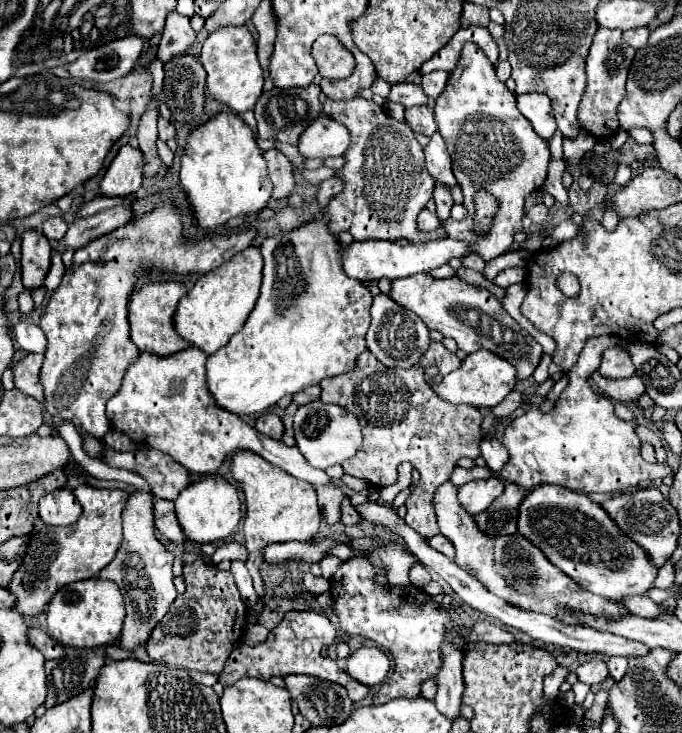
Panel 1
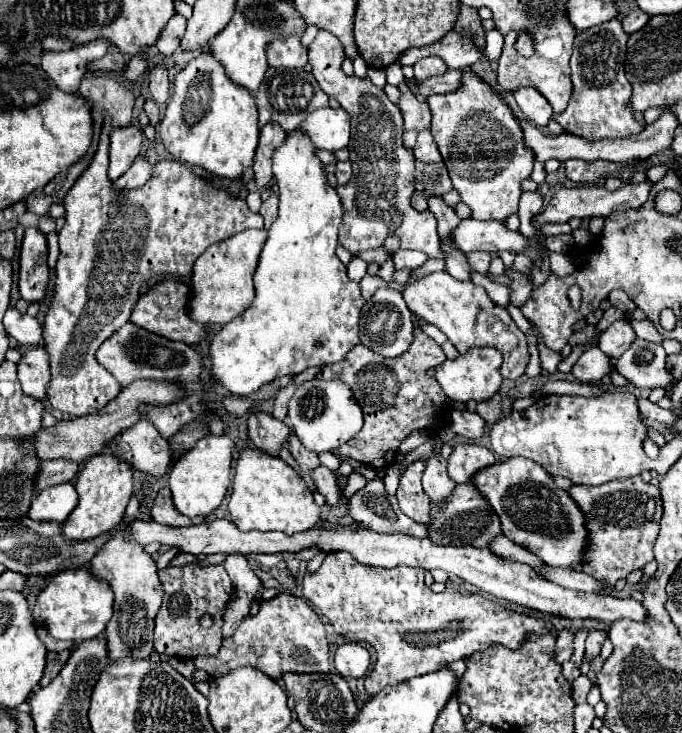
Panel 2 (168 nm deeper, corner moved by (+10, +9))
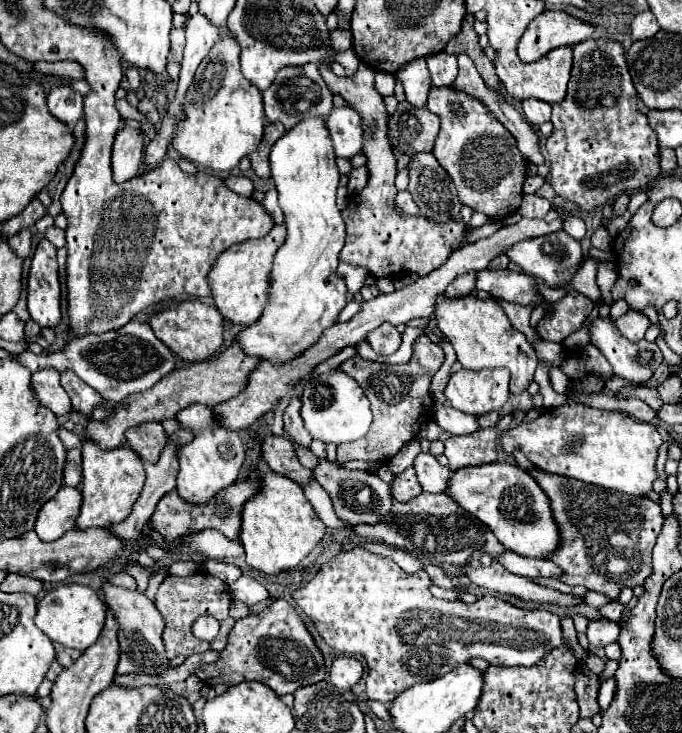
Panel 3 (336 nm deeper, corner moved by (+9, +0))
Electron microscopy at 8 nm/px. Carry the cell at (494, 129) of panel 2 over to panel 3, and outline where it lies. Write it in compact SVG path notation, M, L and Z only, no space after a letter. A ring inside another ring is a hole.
M435 90L429 92L427 108L441 118L441 130L433 146L437 162L451 176L461 204L483 212L489 218L505 218L515 212L523 198L527 162L515 146L507 128L483 106L483 102L441 102Z

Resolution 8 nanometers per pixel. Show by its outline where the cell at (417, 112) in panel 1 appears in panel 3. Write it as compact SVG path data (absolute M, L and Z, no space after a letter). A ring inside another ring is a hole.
M401 102L389 118L389 140L395 152L415 154L433 150L439 132L439 116L427 108L415 108Z

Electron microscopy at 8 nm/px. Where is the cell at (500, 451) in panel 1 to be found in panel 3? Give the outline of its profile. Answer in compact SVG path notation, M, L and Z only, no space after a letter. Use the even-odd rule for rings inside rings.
M443 404L435 406L435 414L433 420L447 432L451 432L453 436L463 436L463 434L473 434L477 432L481 426L477 422L475 416L471 414L463 414L459 410L451 410Z

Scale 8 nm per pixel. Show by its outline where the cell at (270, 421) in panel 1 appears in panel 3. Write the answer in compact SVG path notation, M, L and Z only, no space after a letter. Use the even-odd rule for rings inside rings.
M273 434L265 436L265 440L261 444L261 458L267 462L267 466L273 472L283 474L283 476L295 480L297 484L305 484L313 476L307 468L303 468L299 464L295 446L283 436L273 436Z

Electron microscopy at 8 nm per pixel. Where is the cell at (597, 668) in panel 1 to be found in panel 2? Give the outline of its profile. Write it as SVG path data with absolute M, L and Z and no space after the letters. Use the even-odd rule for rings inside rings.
M592 629L588 633L588 639L586 639L586 657L588 657L588 661L592 661L600 653L600 647L602 647L604 639L606 639L606 631Z

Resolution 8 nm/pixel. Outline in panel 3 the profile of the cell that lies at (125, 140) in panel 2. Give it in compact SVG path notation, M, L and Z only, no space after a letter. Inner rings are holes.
M123 128L113 142L113 180L117 184L131 180L143 162L141 130Z

